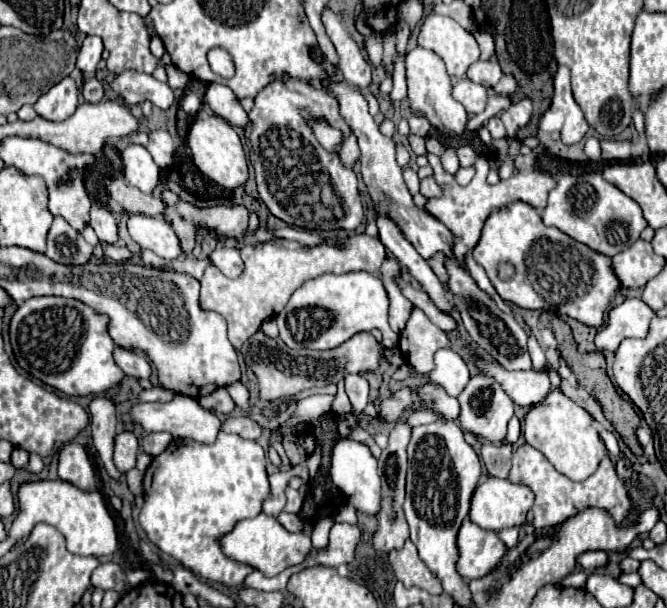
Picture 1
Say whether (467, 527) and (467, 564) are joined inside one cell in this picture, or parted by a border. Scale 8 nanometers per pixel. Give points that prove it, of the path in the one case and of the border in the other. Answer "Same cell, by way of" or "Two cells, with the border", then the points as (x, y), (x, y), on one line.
Same cell, by way of (467, 546)

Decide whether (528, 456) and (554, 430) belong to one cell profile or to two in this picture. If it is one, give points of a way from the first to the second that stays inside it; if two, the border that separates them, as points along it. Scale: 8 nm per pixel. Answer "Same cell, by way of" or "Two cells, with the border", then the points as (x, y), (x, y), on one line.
Two cells, with the border (526, 443), (534, 447), (534, 449), (541, 451), (546, 456), (546, 459), (570, 481), (581, 481)

